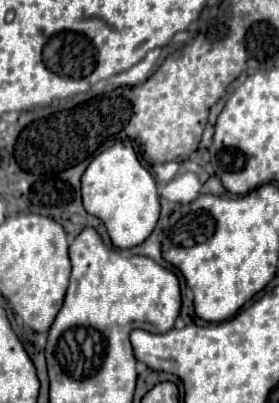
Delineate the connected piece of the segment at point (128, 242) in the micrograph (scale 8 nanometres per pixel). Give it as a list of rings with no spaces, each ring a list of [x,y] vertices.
[[[116,140],[95,156],[81,178],[83,206],[101,218],[117,248],[133,248],[147,240],[159,220],[159,194],[153,176],[141,166],[130,141]]]

